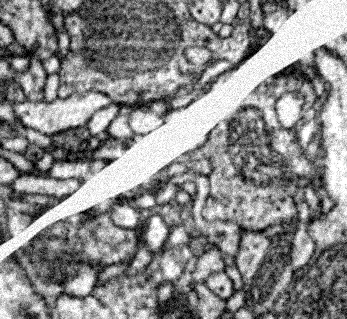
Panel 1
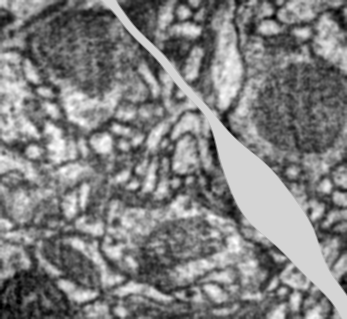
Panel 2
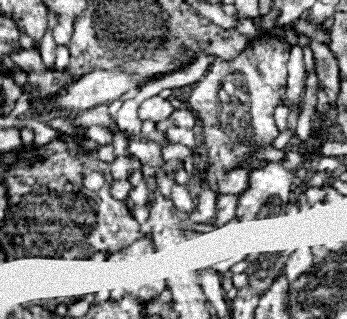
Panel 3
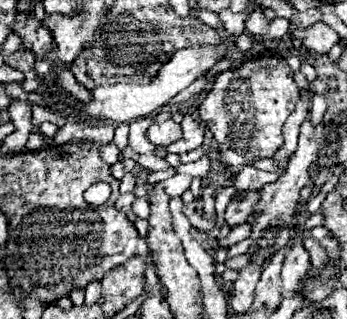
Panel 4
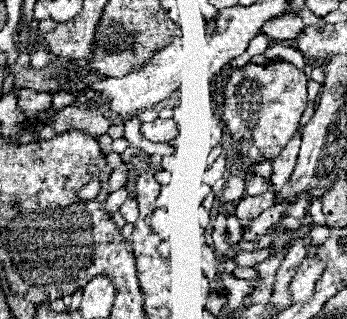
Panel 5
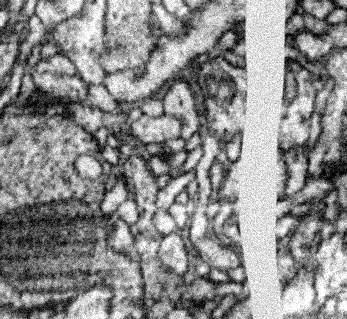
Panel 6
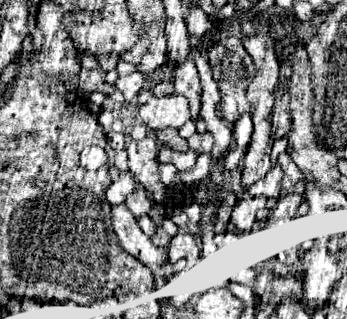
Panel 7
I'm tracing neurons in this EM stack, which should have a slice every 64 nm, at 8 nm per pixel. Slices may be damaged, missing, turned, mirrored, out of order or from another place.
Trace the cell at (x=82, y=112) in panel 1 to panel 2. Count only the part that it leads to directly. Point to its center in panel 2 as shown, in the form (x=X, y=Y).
(x=227, y=75)

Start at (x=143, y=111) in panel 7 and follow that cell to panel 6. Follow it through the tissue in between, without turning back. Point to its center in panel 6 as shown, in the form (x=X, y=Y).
(x=151, y=130)

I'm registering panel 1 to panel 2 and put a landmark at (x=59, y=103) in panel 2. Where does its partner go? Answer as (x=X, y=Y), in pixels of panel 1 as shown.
(x=114, y=271)

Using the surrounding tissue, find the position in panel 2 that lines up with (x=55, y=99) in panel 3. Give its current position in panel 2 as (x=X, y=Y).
(x=232, y=33)

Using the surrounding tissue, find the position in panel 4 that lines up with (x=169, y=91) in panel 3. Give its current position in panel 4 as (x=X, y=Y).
(x=175, y=112)

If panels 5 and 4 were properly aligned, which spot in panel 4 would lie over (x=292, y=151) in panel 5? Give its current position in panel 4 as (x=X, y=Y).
(x=289, y=145)

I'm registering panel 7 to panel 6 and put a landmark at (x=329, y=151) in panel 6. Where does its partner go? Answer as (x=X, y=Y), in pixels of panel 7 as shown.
(x=307, y=145)

